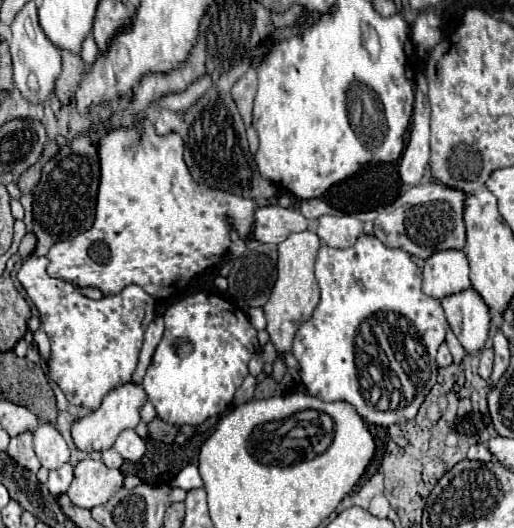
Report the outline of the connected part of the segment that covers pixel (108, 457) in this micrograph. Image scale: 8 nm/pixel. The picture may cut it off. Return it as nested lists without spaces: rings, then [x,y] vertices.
[[[107,449],[107,451],[103,451],[101,461],[103,461],[107,467],[121,467],[123,457],[121,457],[121,455],[119,455],[115,449]]]

